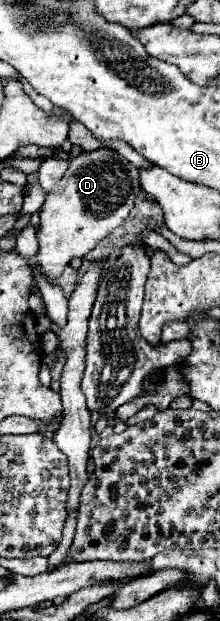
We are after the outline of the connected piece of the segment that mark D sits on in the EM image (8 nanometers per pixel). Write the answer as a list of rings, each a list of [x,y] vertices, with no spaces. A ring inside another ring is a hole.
[[[98,149],[74,157],[54,193],[46,195],[40,207],[38,253],[32,257],[32,267],[38,267],[50,281],[58,279],[72,259],[92,251],[130,215],[138,191],[138,169],[116,151]]]

